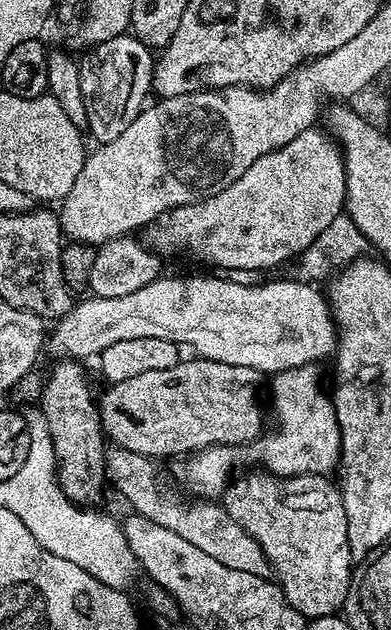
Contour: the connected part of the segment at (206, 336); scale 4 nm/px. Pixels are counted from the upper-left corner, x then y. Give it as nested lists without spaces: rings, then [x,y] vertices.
[[[213,274],[217,276],[168,276],[162,275],[160,278],[152,280],[147,286],[143,286],[143,290],[135,290],[135,294],[127,294],[127,298],[99,298],[90,295],[89,300],[78,299],[73,305],[73,309],[66,314],[62,320],[56,321],[52,325],[51,331],[47,336],[48,351],[54,352],[57,358],[85,358],[81,356],[100,357],[103,350],[107,350],[107,346],[111,346],[115,342],[127,342],[131,338],[167,338],[167,342],[184,346],[190,344],[194,348],[196,355],[203,360],[214,360],[215,362],[227,362],[231,366],[247,366],[251,370],[262,374],[276,374],[283,370],[291,370],[292,368],[302,368],[308,364],[317,364],[334,355],[337,346],[337,325],[333,322],[333,313],[329,311],[329,301],[323,295],[320,287],[314,286],[312,283],[305,283],[296,278],[289,280],[269,280],[266,284],[240,284],[240,279],[229,278],[233,280],[224,280],[224,275]]]

